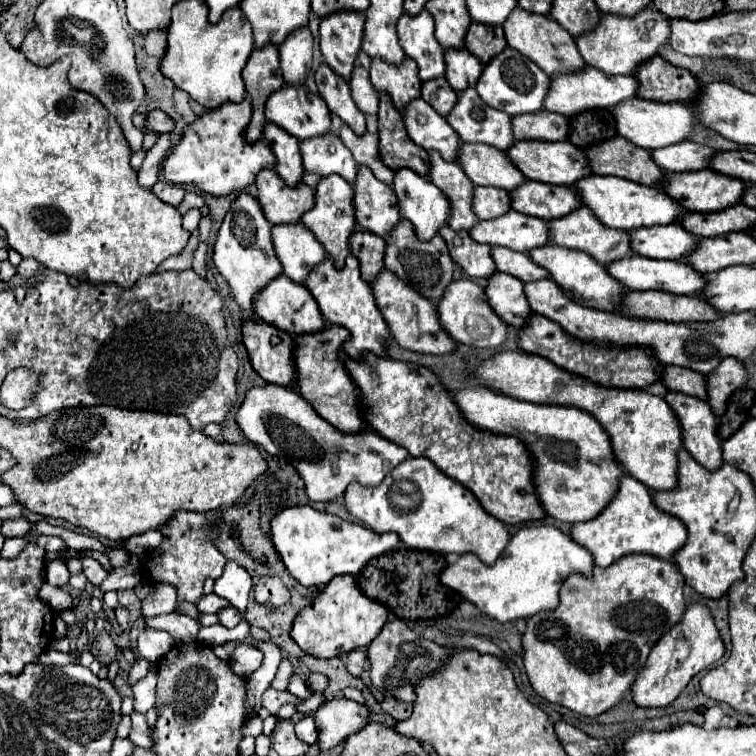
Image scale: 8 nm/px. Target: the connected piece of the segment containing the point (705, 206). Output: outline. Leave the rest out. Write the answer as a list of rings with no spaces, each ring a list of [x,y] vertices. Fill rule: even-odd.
[[[696,170],[696,174],[668,174],[664,194],[676,198],[690,212],[718,212],[740,202],[746,184],[716,170]]]

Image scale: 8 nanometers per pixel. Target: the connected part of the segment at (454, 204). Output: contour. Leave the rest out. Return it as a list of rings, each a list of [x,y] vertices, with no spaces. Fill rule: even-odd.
[[[430,152],[428,180],[438,186],[450,202],[448,226],[452,230],[470,230],[478,218],[472,212],[472,190],[474,184],[456,162],[444,162],[440,154]]]

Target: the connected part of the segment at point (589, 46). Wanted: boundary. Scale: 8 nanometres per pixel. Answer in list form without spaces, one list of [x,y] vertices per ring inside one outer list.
[[[646,6],[636,14],[636,18],[612,18],[604,12],[600,12],[600,22],[594,30],[584,32],[582,36],[576,36],[578,52],[582,54],[584,62],[590,66],[596,66],[598,70],[606,74],[628,74],[632,76],[636,66],[644,60],[658,54],[660,44],[668,42],[668,18],[660,14],[656,8]]]

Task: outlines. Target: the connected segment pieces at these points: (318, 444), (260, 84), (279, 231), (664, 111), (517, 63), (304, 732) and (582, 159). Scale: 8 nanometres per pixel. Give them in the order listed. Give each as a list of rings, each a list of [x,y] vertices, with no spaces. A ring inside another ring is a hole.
[[[266,384],[246,390],[244,402],[236,410],[236,424],[246,438],[268,454],[284,456],[306,482],[306,494],[318,502],[330,502],[344,494],[350,482],[378,486],[384,476],[408,458],[408,450],[388,442],[376,430],[364,434],[344,434],[316,414],[316,410],[294,390]]]
[[[264,46],[260,50],[252,50],[248,64],[244,66],[242,78],[246,82],[246,92],[252,102],[252,120],[248,124],[246,138],[248,142],[256,142],[262,136],[262,128],[266,122],[264,104],[272,92],[284,86],[276,46]]]
[[[296,222],[296,226],[272,226],[272,242],[276,256],[282,262],[282,272],[298,284],[306,280],[316,262],[322,262],[328,256],[302,222]]]
[[[628,98],[628,102],[620,102],[616,110],[612,110],[612,116],[616,118],[616,130],[620,136],[628,138],[640,148],[654,150],[654,148],[664,148],[668,144],[676,144],[682,140],[688,140],[692,132],[692,122],[694,122],[694,112],[690,106],[684,106],[684,102],[648,102],[644,98]]]
[[[506,46],[500,54],[496,54],[492,62],[484,64],[482,76],[476,82],[476,90],[480,98],[492,108],[504,110],[510,116],[540,110],[544,104],[548,86],[550,86],[550,76],[544,74],[544,70],[540,70],[532,60],[524,58],[524,54],[520,54],[518,50],[512,50],[510,46]]]
[[[306,716],[306,718],[298,720],[298,722],[296,722],[296,736],[298,736],[298,740],[302,740],[302,742],[306,742],[306,744],[314,744],[316,738],[318,738],[316,726],[314,726],[314,718]]]
[[[516,140],[516,146],[508,152],[510,162],[530,180],[546,182],[546,184],[560,184],[560,186],[572,186],[576,180],[590,174],[586,154],[576,148],[574,144],[566,142],[540,142],[540,140]]]

